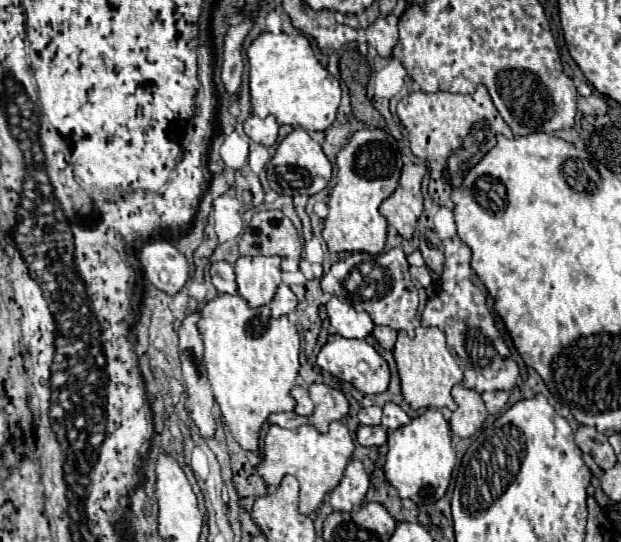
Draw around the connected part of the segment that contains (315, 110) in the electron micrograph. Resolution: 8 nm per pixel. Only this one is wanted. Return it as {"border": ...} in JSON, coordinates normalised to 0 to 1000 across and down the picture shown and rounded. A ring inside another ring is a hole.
{"border":[[[422,61],[399,87],[399,116],[403,116],[403,175],[409,212],[415,216],[441,212],[448,227],[486,234],[490,242],[525,242],[538,227],[548,194],[548,153],[515,120],[493,65]]]}

